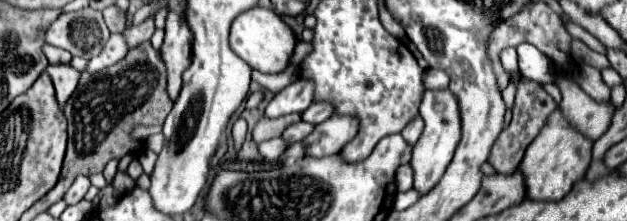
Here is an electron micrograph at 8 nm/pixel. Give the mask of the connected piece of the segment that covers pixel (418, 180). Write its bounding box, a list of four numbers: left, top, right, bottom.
[410,88,460,194]

